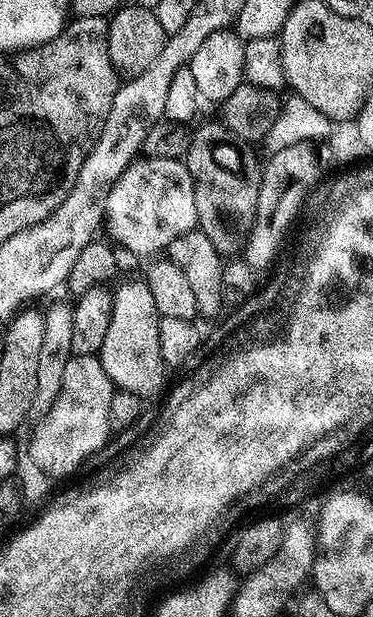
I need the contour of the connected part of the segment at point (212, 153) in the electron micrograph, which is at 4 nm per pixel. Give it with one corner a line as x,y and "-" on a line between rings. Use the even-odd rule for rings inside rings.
216,120
198,127
197,130
193,129
191,136
192,143
188,145
186,165
192,177
198,228
205,236
210,236
210,244
214,244
214,248
221,256
234,256
234,248
238,248
236,238
240,236
240,228
242,228
242,232
246,232
244,228
252,228
252,224
246,224
246,220
250,220
250,216
246,216
246,214
256,212
256,210
250,210
250,208
254,208
254,204
258,204
258,188
260,187
260,175
262,173
261,159
256,159
256,154
252,151
255,149
249,143
240,141
-
224,212
230,212
230,216
234,216
234,228
236,230
230,230
230,234
224,234
222,226
220,226

